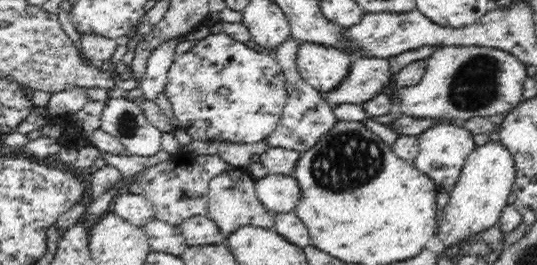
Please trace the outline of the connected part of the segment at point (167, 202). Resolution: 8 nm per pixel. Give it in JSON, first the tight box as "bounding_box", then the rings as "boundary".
{"bounding_box":[139,152,235,226],"boundary":[[[180,152],[175,155],[169,161],[163,161],[148,167],[146,170],[139,172],[139,185],[143,188],[142,194],[154,205],[155,219],[167,222],[178,226],[181,222],[192,216],[203,215],[207,216],[208,210],[208,193],[209,182],[219,174],[233,170],[235,167],[225,160],[219,158],[217,155],[192,155],[190,152]]]}

